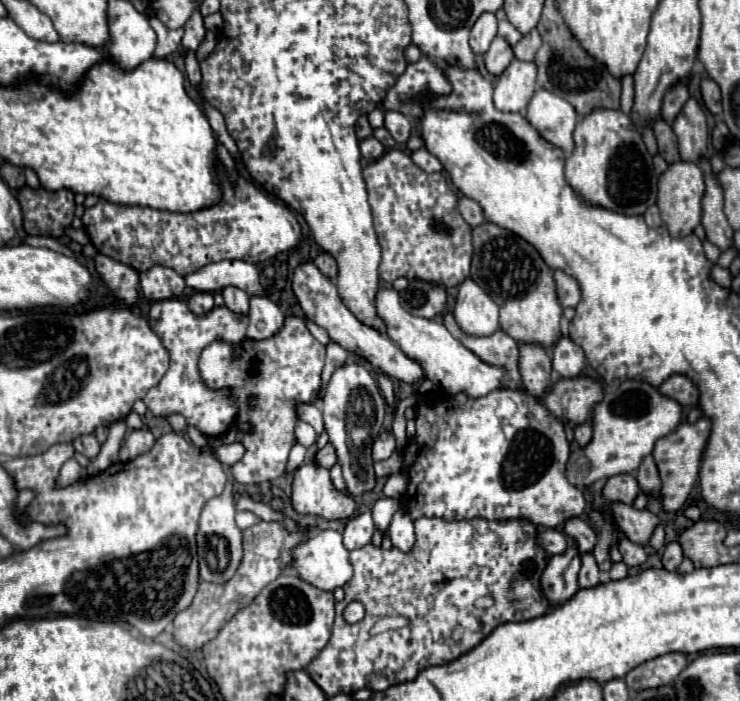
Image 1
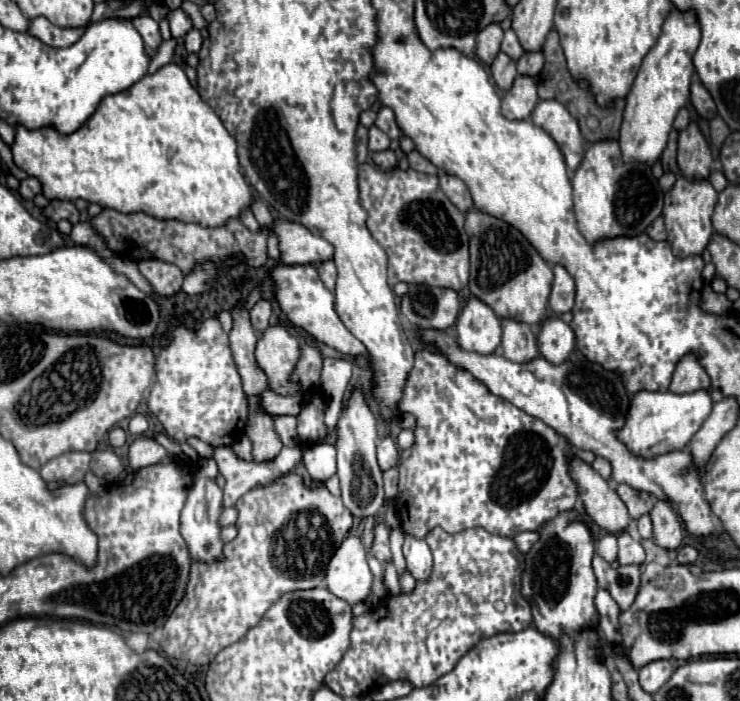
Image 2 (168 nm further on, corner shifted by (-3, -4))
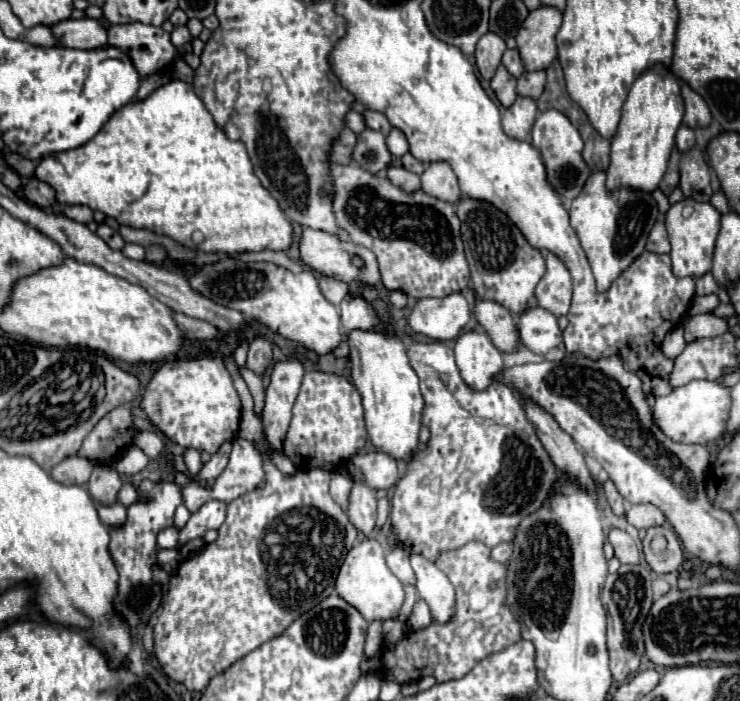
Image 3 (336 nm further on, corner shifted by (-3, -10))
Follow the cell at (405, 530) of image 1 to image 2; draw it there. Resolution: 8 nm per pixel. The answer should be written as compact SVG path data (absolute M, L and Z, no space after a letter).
M405 536L403 544L403 554L407 560L407 570L415 580L425 582L433 570L433 560L431 560L431 550L425 540L417 540L413 536Z

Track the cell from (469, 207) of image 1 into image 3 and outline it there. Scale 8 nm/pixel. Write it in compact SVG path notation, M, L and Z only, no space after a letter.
M445 162L427 164L425 172L421 174L421 188L443 202L457 204L461 200L461 190L457 184L457 176L453 174L451 166Z

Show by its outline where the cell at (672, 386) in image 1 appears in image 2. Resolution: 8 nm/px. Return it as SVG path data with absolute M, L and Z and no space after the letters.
M689 352L677 362L669 390L675 394L685 394L685 392L693 392L699 388L709 388L709 386L711 386L709 376L705 368L697 362L697 354Z

